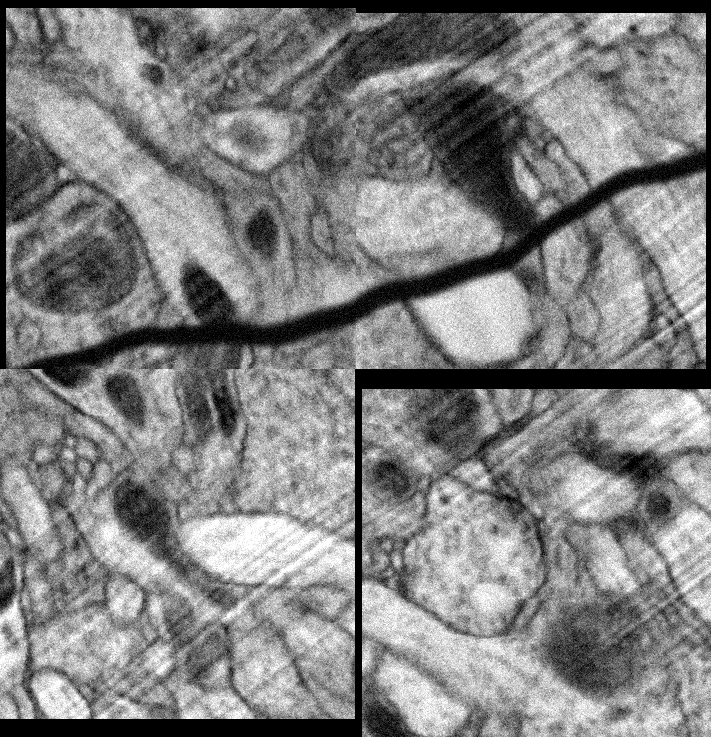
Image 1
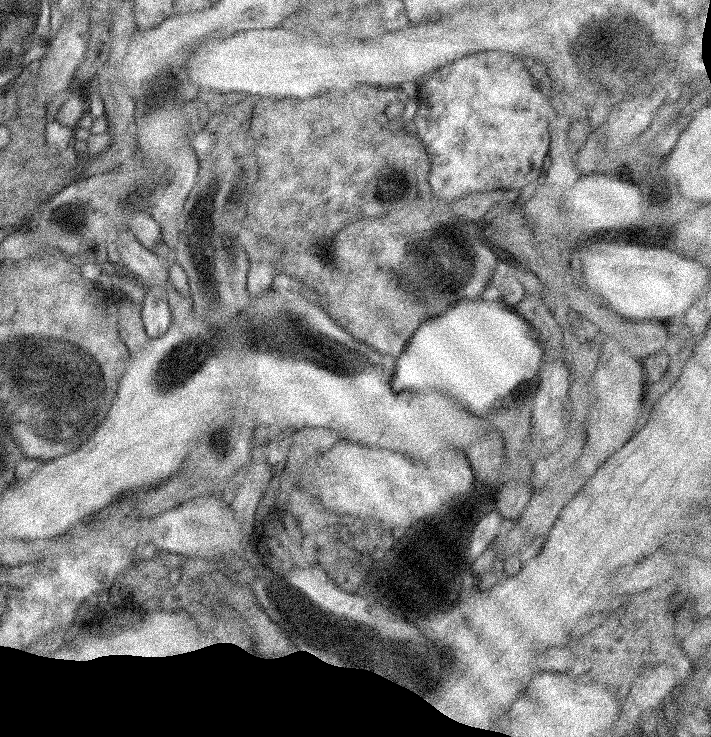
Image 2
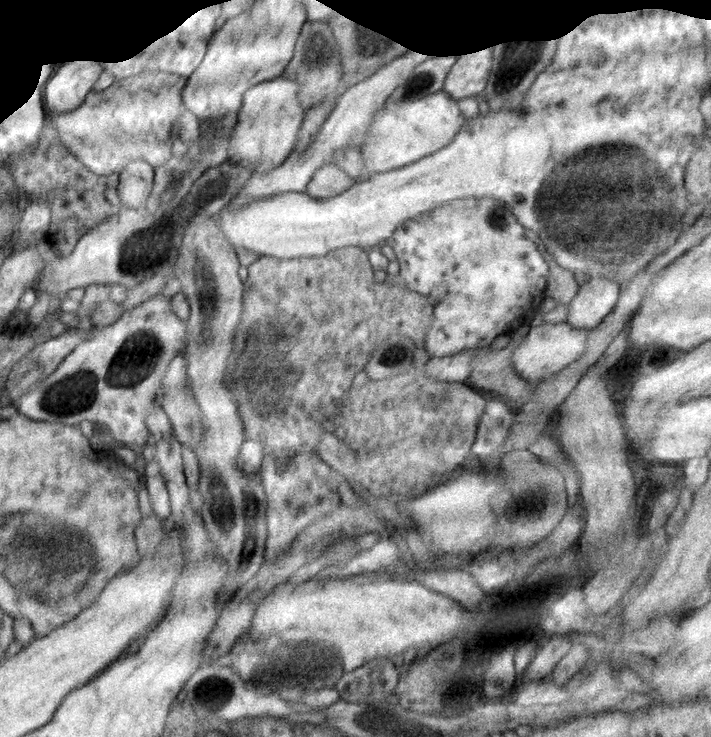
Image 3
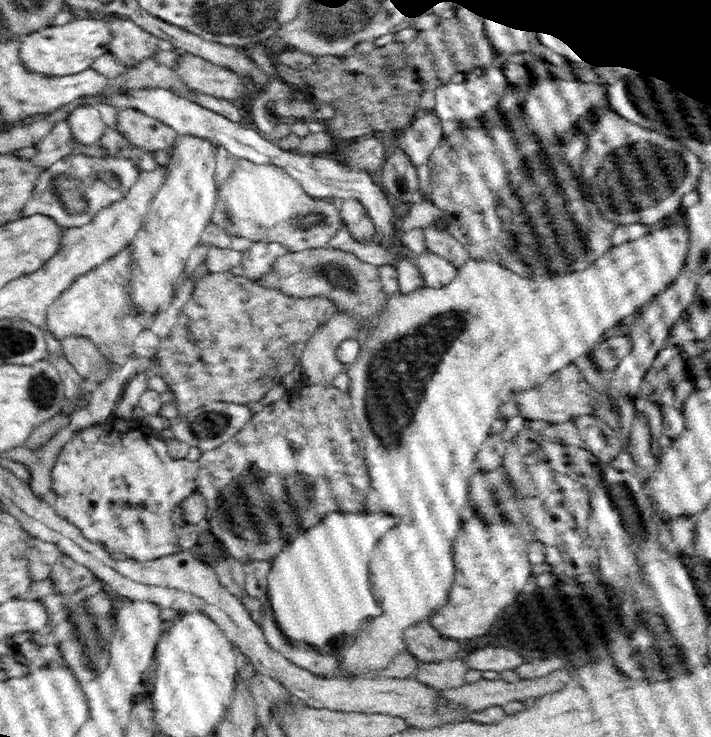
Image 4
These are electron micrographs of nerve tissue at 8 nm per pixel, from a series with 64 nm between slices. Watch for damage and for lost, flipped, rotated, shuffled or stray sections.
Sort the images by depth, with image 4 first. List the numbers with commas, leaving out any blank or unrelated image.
4, 2, 1, 3

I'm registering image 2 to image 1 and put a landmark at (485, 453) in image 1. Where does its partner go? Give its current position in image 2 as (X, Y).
(482, 230)

